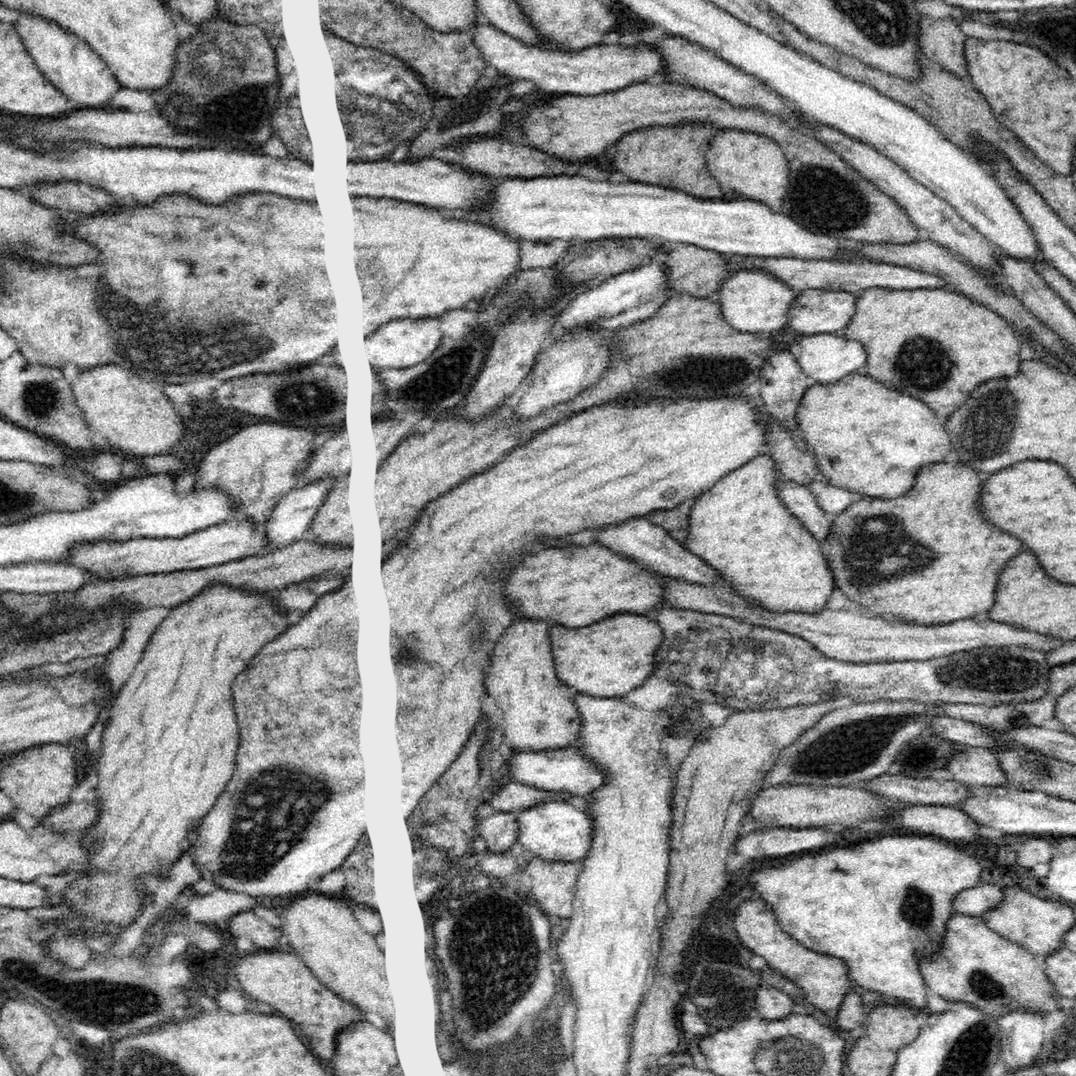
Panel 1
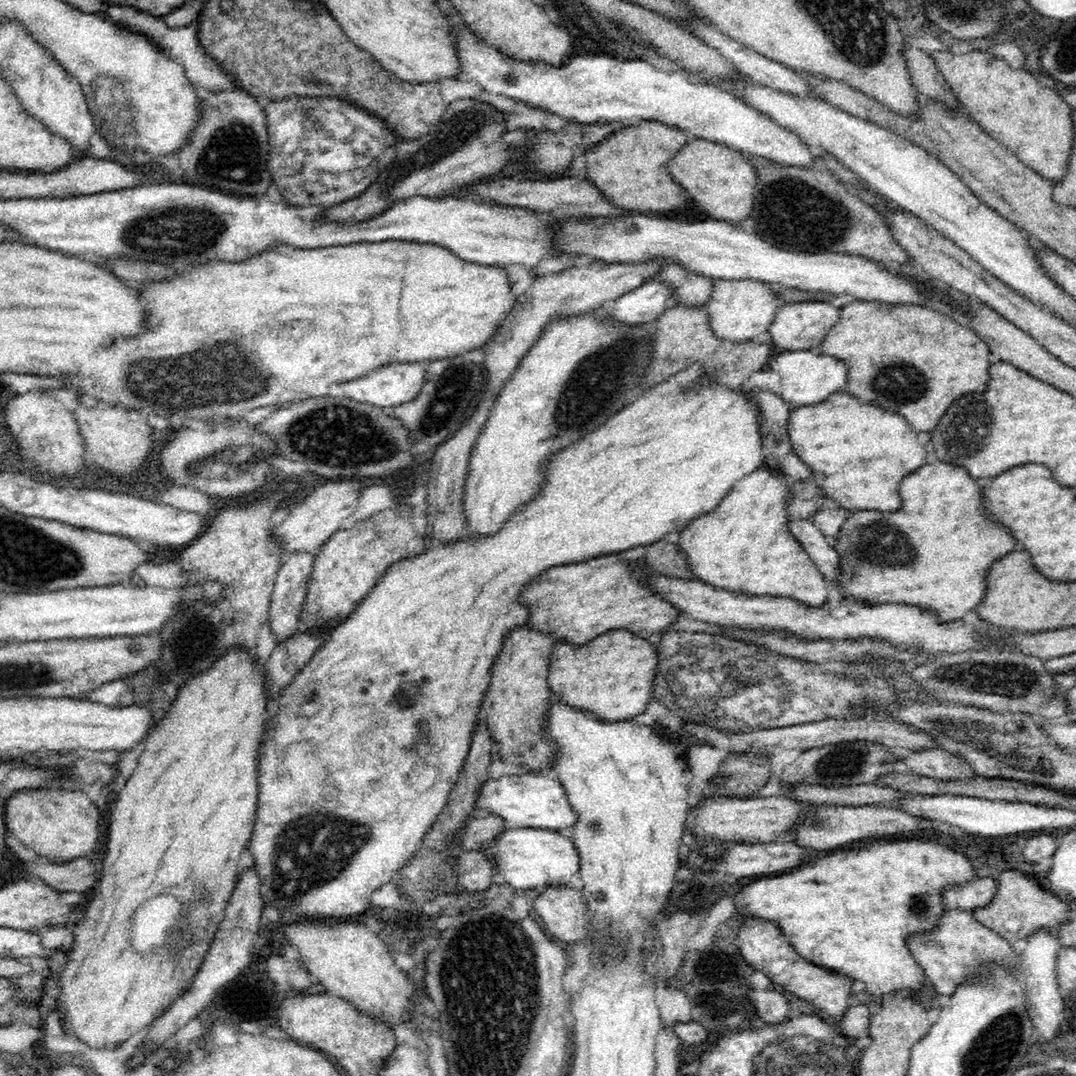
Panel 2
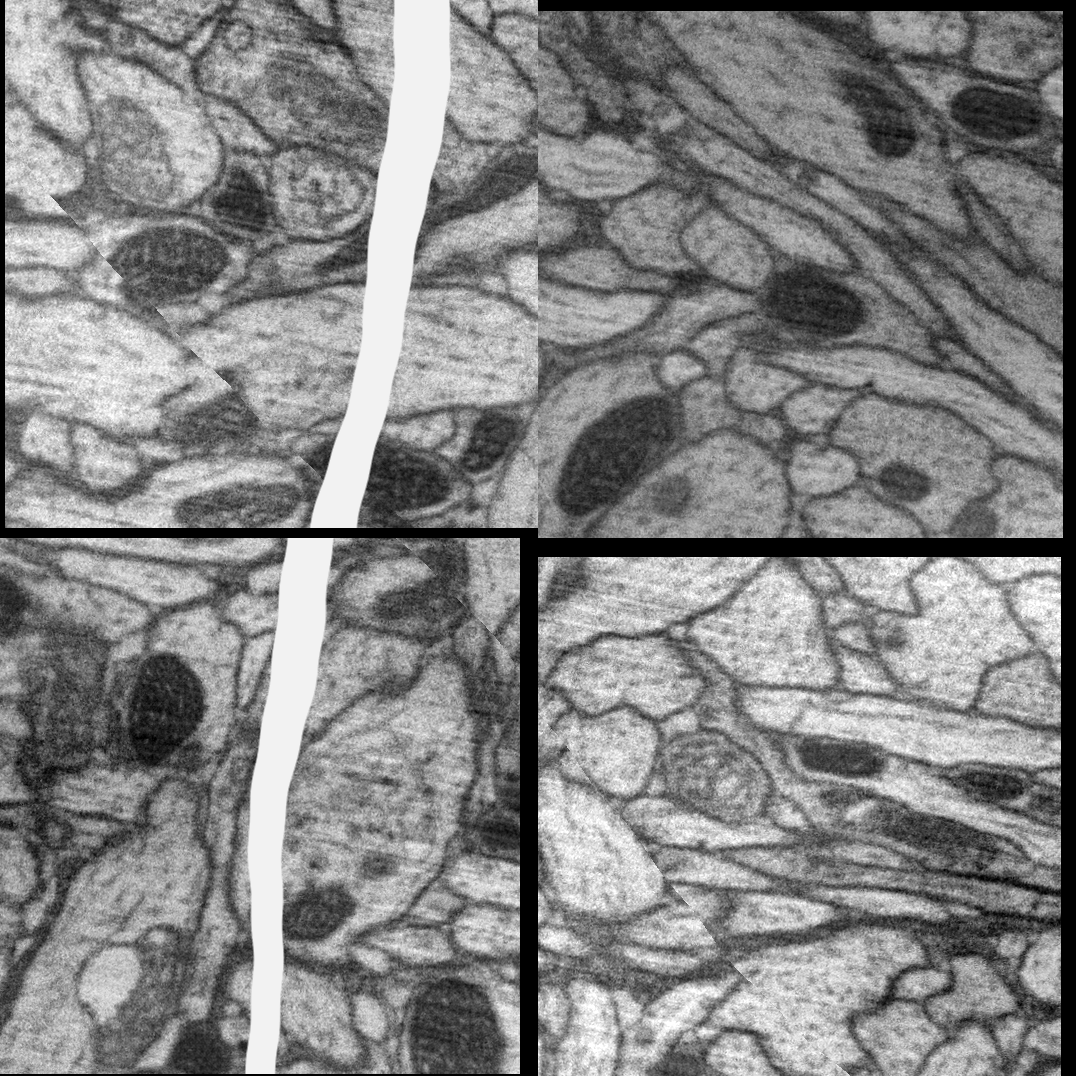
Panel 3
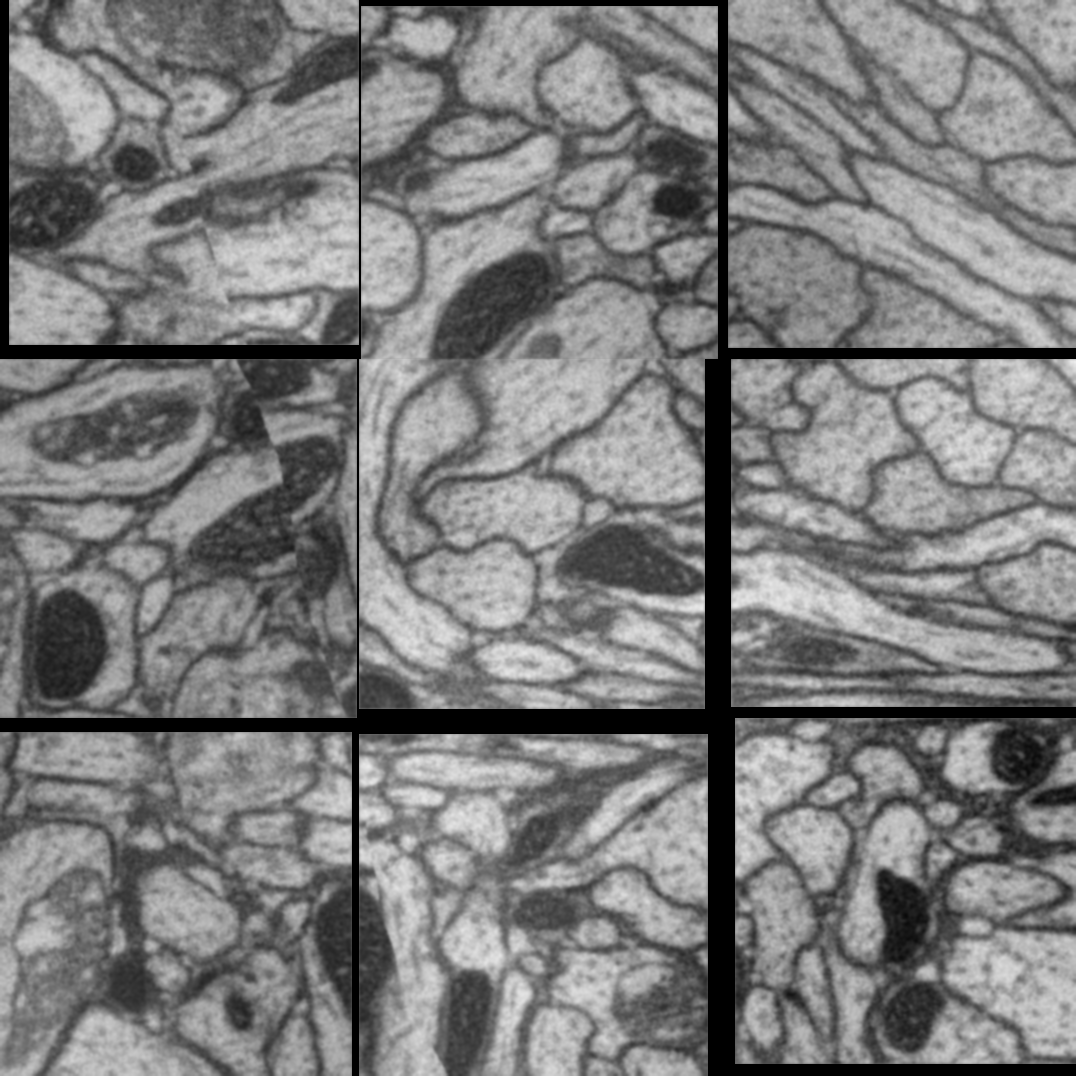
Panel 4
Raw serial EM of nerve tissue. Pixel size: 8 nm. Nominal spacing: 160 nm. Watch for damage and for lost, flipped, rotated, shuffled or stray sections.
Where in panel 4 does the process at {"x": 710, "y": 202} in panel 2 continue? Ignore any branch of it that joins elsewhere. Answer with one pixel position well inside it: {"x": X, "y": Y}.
{"x": 588, "y": 87}

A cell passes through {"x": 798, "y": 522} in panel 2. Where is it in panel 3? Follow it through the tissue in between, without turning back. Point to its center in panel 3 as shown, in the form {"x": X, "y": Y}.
{"x": 861, "y": 673}

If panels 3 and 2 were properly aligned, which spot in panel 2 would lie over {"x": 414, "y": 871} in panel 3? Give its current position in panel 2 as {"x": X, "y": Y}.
{"x": 415, "y": 800}

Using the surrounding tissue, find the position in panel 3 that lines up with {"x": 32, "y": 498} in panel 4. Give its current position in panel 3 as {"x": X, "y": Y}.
{"x": 135, "y": 565}

